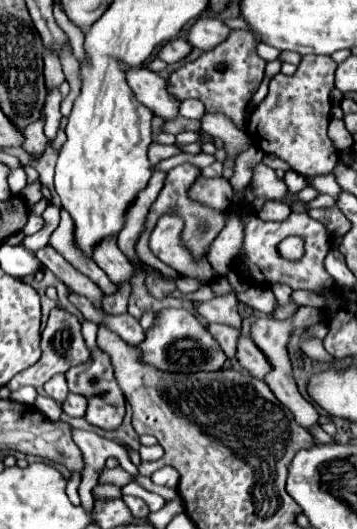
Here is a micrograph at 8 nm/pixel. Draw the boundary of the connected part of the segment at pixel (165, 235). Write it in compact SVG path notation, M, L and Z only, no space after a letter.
M175 212L163 214L149 236L151 252L163 264L175 268L181 276L199 278L201 282L211 284L217 278L217 272L213 270L207 258L195 258L185 248L181 240L181 232L183 232L183 218Z

